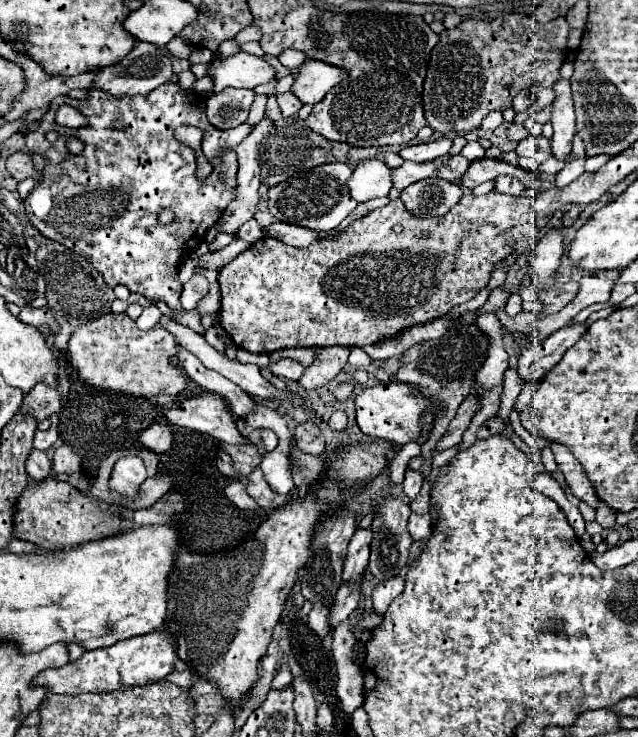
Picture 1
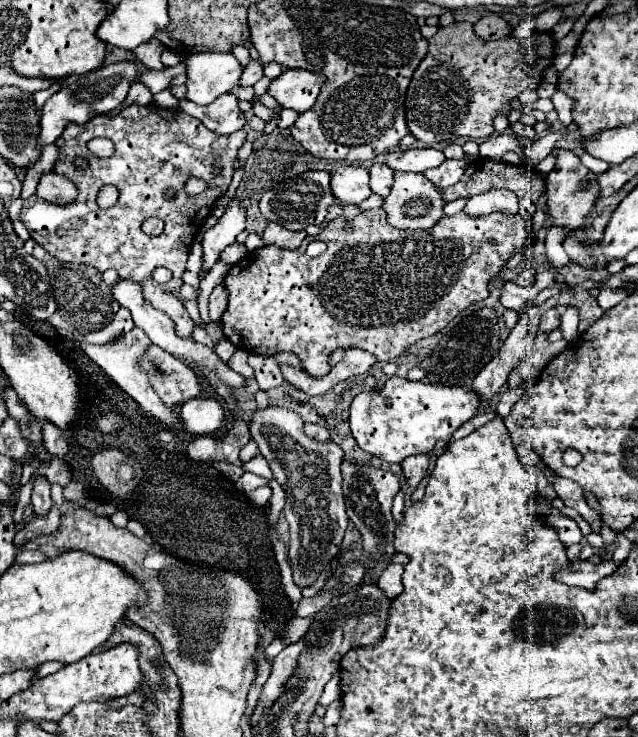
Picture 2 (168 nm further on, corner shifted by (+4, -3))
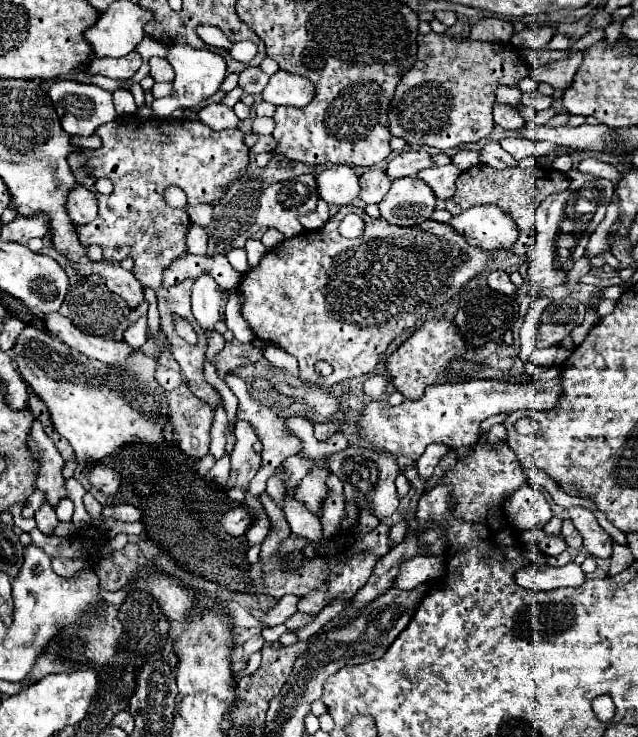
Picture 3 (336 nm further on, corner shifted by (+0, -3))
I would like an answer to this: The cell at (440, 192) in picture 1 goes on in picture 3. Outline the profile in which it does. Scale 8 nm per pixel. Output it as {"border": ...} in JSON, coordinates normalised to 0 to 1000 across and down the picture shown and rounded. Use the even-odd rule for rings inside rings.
{"border":[[[622,242],[613,258],[594,274],[597,293],[622,307],[650,307],[676,296],[682,285],[682,261],[657,242]]]}

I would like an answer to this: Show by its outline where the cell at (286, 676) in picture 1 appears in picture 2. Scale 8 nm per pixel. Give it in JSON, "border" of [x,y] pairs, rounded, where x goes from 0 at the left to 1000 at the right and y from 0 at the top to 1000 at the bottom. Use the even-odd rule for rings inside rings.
{"border":[[[434,863],[418,879],[415,879],[415,893],[422,896],[422,898],[428,898],[428,893],[444,882],[450,877],[450,871],[447,871],[447,866],[440,866],[440,863]]]}

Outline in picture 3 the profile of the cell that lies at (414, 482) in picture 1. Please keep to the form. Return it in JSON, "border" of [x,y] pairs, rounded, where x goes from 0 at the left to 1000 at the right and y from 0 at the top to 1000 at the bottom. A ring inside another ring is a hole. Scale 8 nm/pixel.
{"border":[[[688,602],[669,605],[669,611],[663,613],[663,619],[654,624],[654,643],[657,643],[660,649],[676,649],[679,635],[688,630],[691,619],[694,619],[701,611],[704,611],[701,605],[688,605]]]}

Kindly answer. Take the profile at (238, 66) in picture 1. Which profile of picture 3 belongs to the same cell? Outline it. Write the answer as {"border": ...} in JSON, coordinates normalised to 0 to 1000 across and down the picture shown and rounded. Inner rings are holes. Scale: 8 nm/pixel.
{"border":[[[268,62],[262,81],[274,92],[274,109],[271,109],[274,119],[265,130],[249,133],[237,141],[240,152],[252,160],[265,160],[268,152],[281,144],[284,147],[303,147],[312,138],[331,133],[343,122],[343,117],[350,114],[350,109],[356,103],[356,81],[346,73],[337,73],[331,68],[309,68],[299,62]]]}

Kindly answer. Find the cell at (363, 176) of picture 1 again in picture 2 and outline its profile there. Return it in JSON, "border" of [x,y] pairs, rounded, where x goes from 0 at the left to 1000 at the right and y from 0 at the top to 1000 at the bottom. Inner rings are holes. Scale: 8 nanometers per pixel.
{"border":[[[528,225],[519,233],[519,261],[538,277],[566,277],[582,266],[578,233],[563,225]]]}

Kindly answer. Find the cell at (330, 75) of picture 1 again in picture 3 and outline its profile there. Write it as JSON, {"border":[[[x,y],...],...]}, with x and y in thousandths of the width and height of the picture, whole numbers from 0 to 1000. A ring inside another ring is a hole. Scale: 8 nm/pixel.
{"border":[[[437,95],[422,106],[422,114],[409,125],[409,130],[415,138],[425,138],[431,144],[478,147],[494,130],[494,114],[484,106],[459,103],[453,98]]]}

